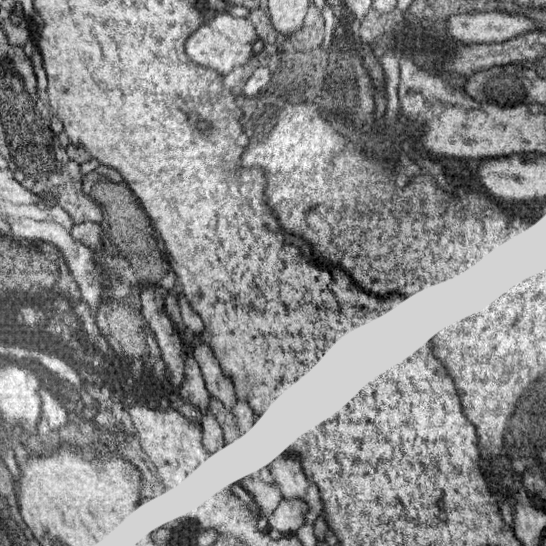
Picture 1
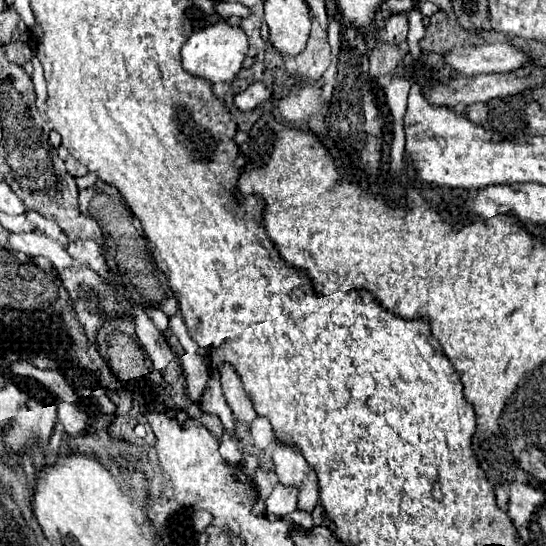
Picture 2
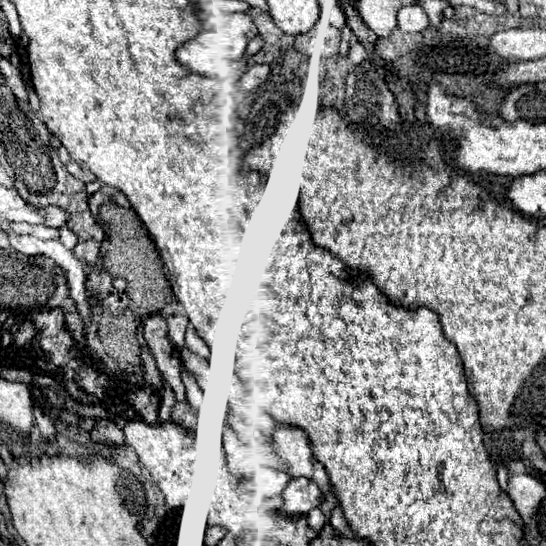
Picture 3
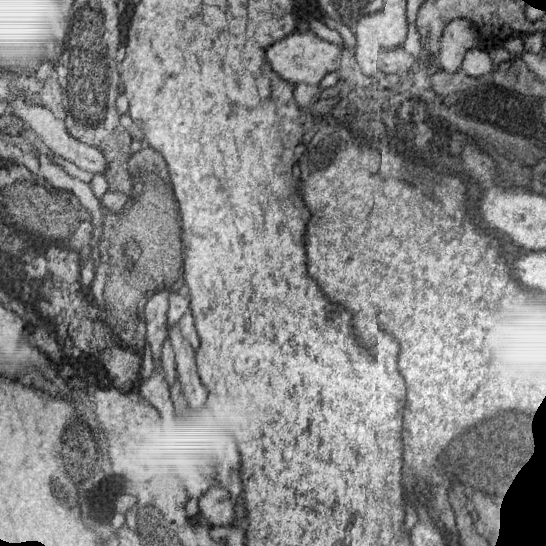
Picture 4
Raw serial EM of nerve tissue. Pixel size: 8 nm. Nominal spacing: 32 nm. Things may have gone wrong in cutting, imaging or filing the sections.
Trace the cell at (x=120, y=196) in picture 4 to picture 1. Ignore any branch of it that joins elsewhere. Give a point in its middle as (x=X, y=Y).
(x=89, y=233)

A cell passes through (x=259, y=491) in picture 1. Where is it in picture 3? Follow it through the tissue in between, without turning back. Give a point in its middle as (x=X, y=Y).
(x=272, y=480)

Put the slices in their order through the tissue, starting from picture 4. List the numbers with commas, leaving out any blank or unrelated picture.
4, 3, 1, 2

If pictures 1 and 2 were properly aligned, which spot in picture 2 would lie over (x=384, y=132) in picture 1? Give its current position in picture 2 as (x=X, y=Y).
(x=388, y=162)

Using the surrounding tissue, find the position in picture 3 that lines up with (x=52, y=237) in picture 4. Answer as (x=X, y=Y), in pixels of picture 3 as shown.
(x=33, y=299)

